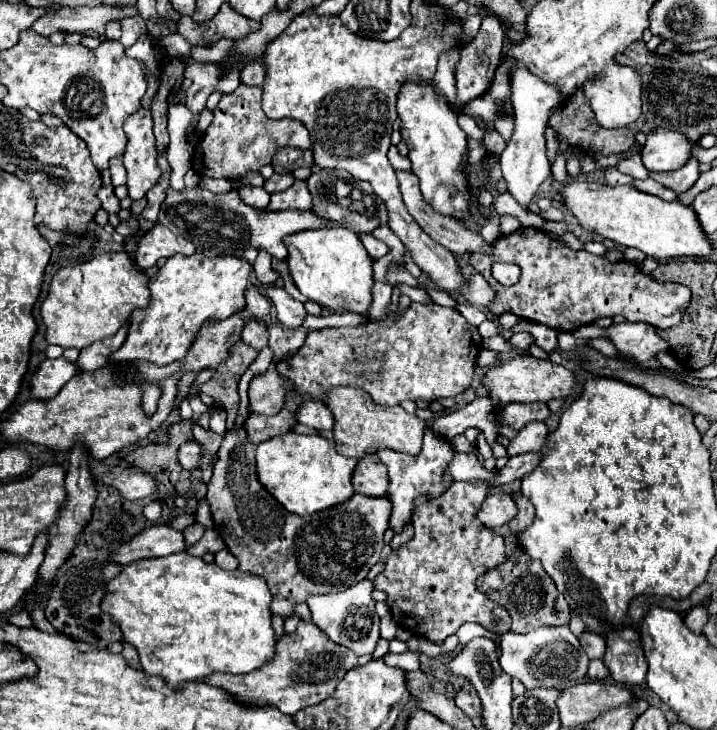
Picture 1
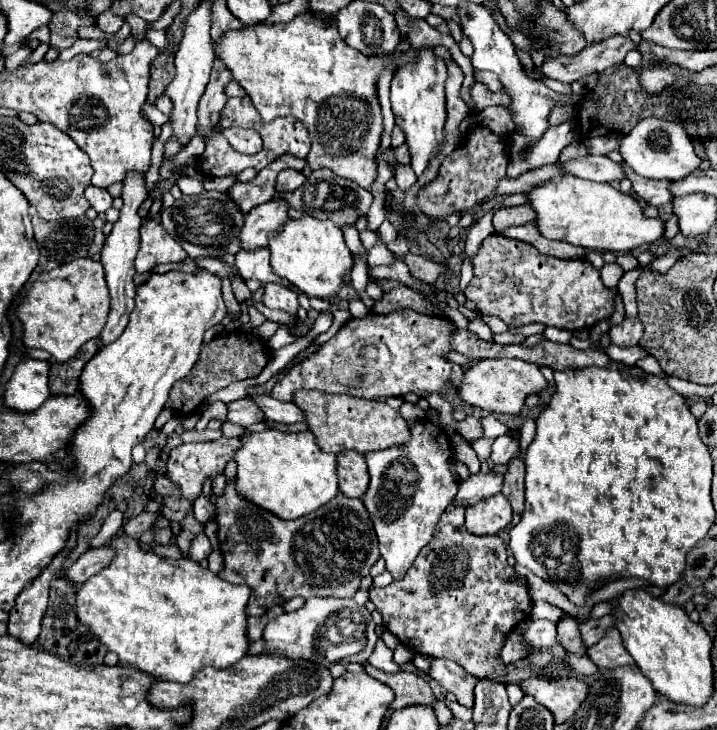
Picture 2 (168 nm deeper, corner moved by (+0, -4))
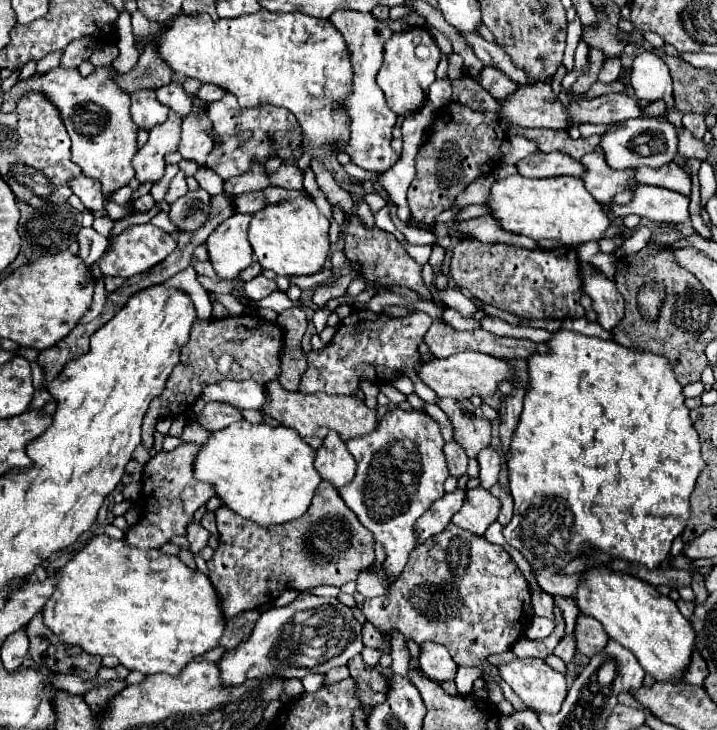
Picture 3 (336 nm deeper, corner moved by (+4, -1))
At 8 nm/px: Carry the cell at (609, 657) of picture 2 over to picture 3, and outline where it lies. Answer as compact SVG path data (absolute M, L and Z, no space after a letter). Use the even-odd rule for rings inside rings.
M580 615L574 633L576 633L578 653L586 657L596 655L600 649L604 649L604 645L608 645L608 635L604 633L604 627L600 625L600 621L596 621L594 617Z

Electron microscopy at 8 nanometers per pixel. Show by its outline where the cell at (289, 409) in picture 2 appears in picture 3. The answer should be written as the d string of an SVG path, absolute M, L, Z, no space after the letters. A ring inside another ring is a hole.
M220 381L202 391L204 401L224 401L238 409L262 409L266 403L264 389L256 381Z

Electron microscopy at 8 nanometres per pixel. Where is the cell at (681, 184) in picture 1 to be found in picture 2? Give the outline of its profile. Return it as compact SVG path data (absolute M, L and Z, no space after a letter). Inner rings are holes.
M626 172L624 178L632 182L632 194L642 200L648 206L664 206L672 200L672 194L668 192L668 180L650 180L650 178L640 178L634 172Z

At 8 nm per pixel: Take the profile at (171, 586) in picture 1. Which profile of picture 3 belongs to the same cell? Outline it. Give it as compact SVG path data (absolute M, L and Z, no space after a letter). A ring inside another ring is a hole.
M102 533L102 535L96 535L62 569L58 569L58 573L60 573L60 581L56 585L56 593L52 595L52 599L42 609L44 623L60 637L60 641L64 641L68 645L80 645L90 655L100 655L100 657L102 655L114 655L130 671L140 671L144 675L154 675L154 673L178 675L190 661L194 661L196 657L200 657L200 655L212 651L214 647L218 647L218 643L220 643L220 639L224 635L226 617L224 617L224 611L220 609L220 595L216 593L216 589L212 589L212 583L208 581L208 577L202 571L190 569L176 555L166 555L166 553L160 553L158 549L136 549L136 547L130 547L126 543L126 539L112 539L106 533Z

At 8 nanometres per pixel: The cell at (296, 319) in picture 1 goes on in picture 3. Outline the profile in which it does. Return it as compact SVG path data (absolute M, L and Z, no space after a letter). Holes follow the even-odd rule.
M260 273L258 277L254 277L252 281L248 281L248 283L244 285L244 291L246 291L246 295L248 295L250 299L260 301L260 299L268 297L270 293L278 291L278 285L276 285L274 279L268 279L268 277L264 277L264 275Z

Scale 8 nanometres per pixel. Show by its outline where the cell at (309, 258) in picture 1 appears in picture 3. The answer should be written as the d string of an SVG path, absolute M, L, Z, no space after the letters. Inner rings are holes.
M290 199L282 201L278 205L268 205L262 211L256 211L248 229L248 241L254 249L256 261L262 265L262 269L274 271L276 275L292 277L292 275L314 275L324 269L328 257L330 257L330 221L318 211L318 207L308 199Z

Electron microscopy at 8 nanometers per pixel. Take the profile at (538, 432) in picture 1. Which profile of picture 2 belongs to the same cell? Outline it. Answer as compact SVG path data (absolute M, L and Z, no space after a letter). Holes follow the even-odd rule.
M504 434L504 436L500 436L500 438L496 438L496 440L494 440L490 458L492 458L492 462L494 462L494 464L508 464L510 456L512 456L512 454L516 454L516 448L518 448L516 440L512 440L512 436Z

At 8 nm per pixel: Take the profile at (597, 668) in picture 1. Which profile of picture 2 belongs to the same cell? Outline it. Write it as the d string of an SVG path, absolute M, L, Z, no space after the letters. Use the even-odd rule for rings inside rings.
M570 654L568 656L568 664L570 668L580 674L580 676L594 676L598 672L596 664L592 664L592 660L588 660L588 656L576 656L576 654Z

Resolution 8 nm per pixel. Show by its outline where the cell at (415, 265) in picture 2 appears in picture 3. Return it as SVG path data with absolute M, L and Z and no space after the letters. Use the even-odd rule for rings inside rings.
M352 215L350 223L346 227L344 239L346 239L346 249L344 249L346 257L360 263L364 267L362 273L370 281L376 281L376 283L382 283L382 285L404 285L404 287L410 287L416 293L420 293L424 299L432 297L430 287L426 287L426 283L422 279L422 267L406 253L406 249L400 245L400 241L392 233L382 231L378 227L368 231L364 227L364 223L360 221L360 217Z

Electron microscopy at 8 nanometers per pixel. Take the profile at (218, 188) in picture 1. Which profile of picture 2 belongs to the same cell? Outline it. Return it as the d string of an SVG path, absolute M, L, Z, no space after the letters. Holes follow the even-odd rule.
M180 176L176 184L182 190L182 194L200 194L202 192L202 182L188 178L188 176Z

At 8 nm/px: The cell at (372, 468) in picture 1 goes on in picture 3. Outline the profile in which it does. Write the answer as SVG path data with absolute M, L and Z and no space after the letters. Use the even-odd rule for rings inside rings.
M336 431L328 433L324 445L316 451L314 467L318 469L322 479L336 489L348 485L348 481L352 481L352 477L356 475L356 461L348 453L346 443L338 437Z

